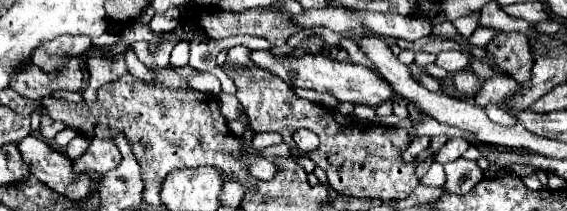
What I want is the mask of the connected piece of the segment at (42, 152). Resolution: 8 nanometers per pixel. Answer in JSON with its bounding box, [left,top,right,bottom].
[18,135,80,195]

